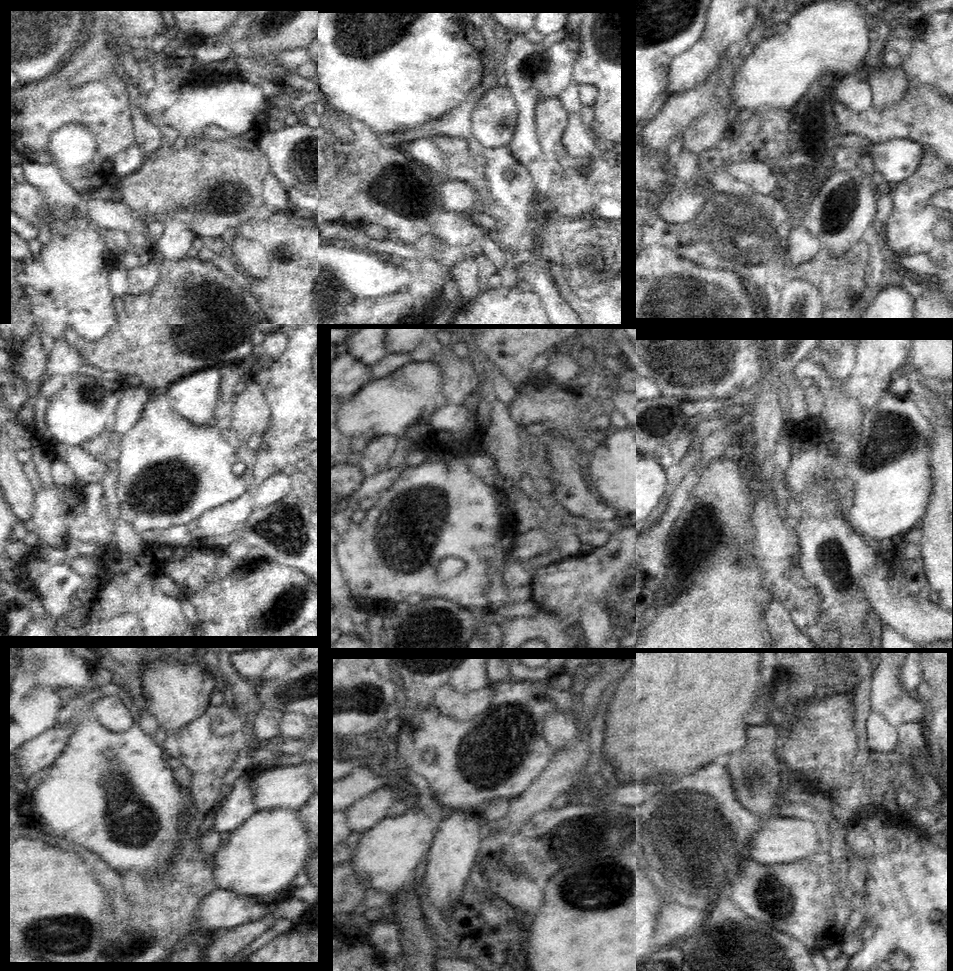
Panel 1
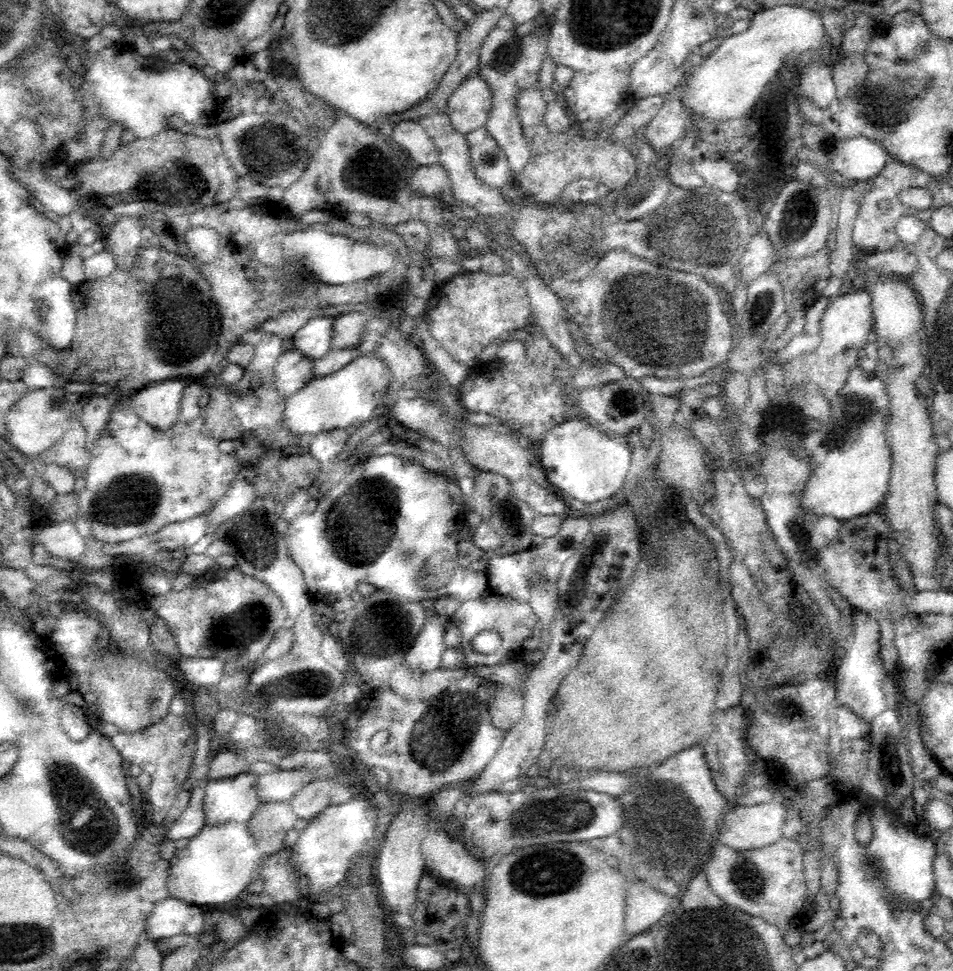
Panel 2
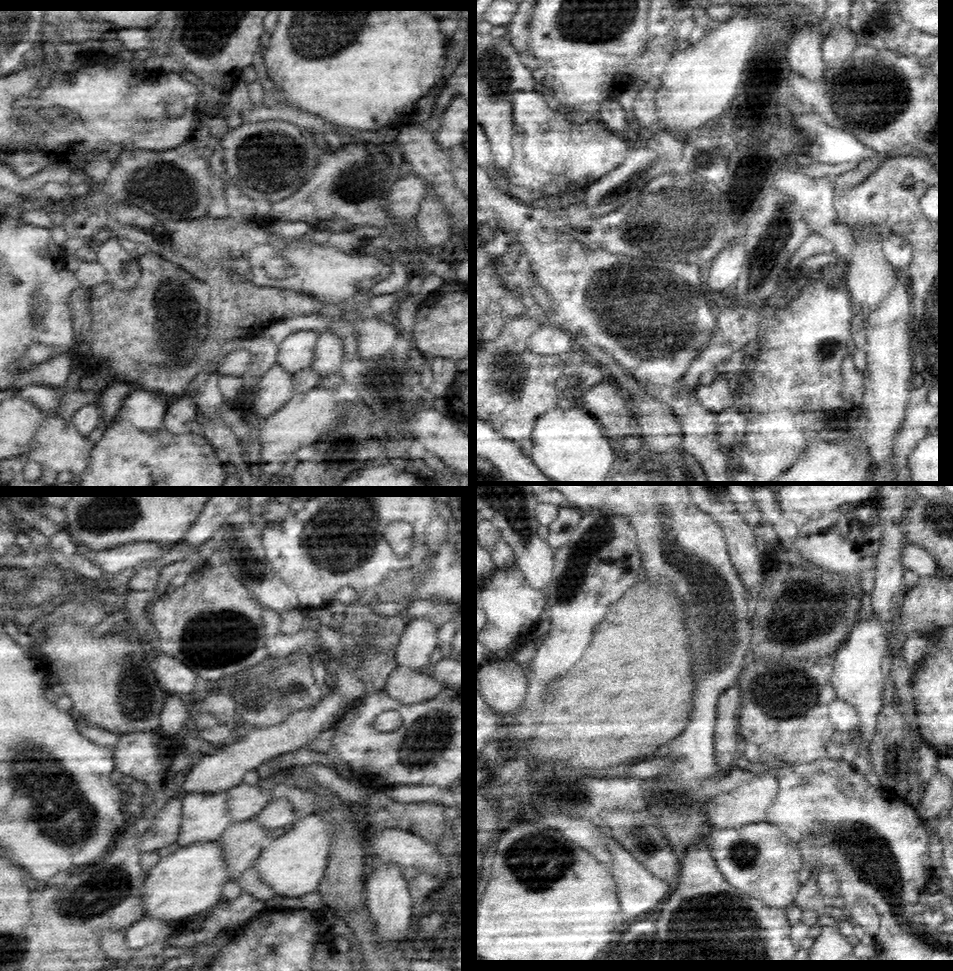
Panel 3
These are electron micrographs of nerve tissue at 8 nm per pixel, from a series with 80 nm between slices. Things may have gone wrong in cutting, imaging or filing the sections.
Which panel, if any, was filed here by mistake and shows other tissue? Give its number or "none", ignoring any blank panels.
none

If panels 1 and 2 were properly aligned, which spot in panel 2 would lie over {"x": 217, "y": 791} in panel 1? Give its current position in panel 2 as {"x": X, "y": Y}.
{"x": 174, "y": 799}

